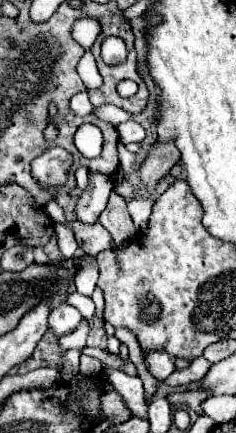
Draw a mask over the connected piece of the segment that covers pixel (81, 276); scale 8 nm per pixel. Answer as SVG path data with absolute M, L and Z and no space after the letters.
M84 255L82 259L76 259L78 265L78 273L76 273L76 291L90 297L96 289L96 281L98 281L98 269L94 265L94 257Z

